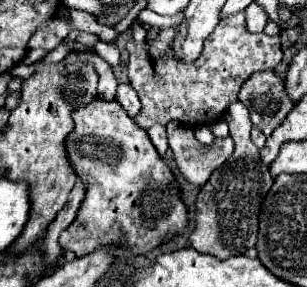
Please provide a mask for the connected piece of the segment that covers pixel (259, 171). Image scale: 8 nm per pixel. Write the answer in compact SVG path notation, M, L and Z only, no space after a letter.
M240 101L230 105L228 121L234 139L234 153L218 171L212 173L208 183L200 189L196 201L196 227L188 237L190 247L194 247L198 253L208 253L218 259L242 255L246 249L254 247L260 203L274 183L268 173L268 165L262 163L256 145L250 141L252 123L248 109Z

